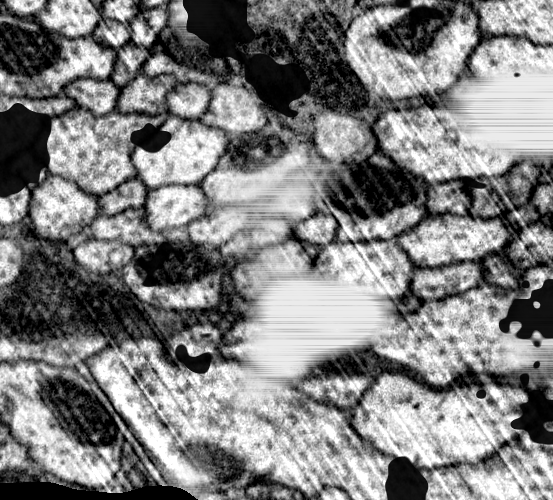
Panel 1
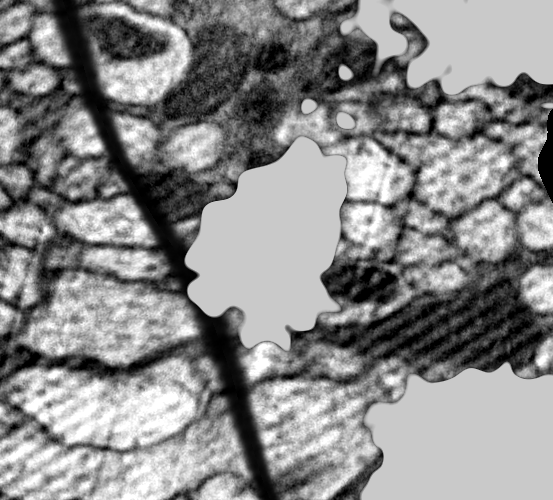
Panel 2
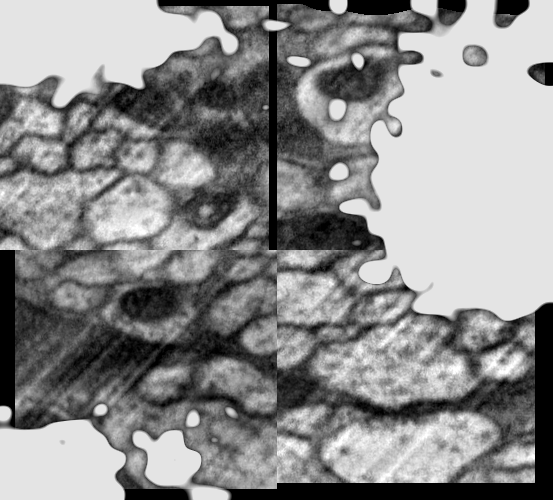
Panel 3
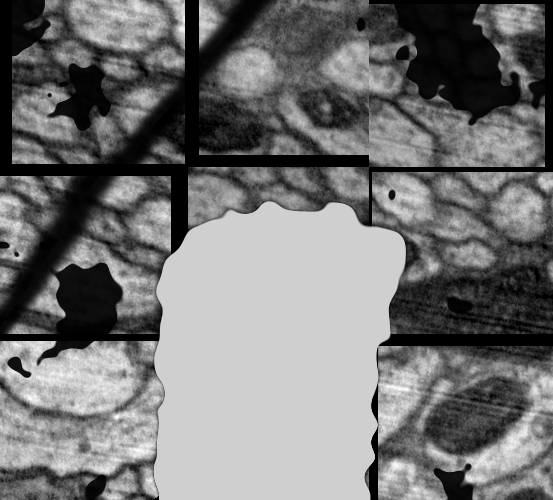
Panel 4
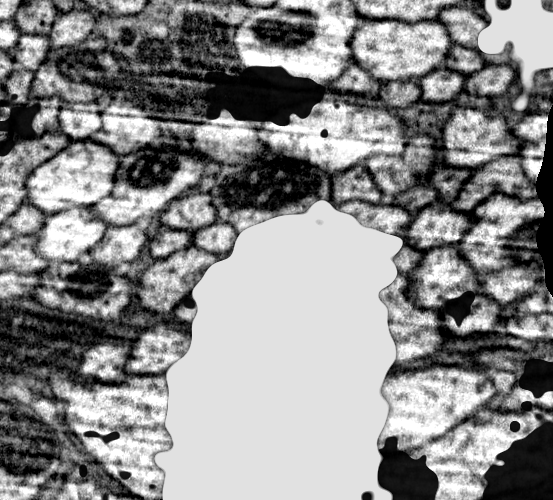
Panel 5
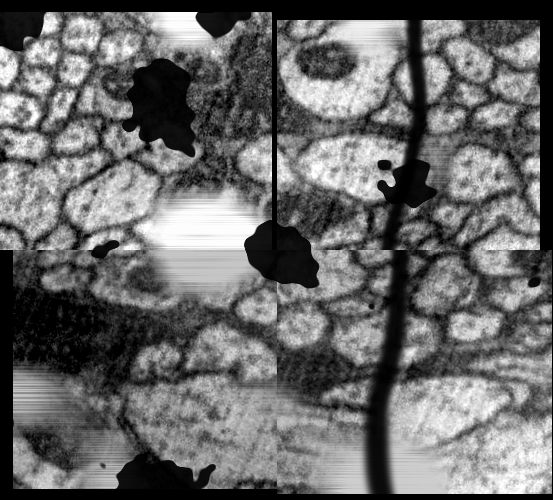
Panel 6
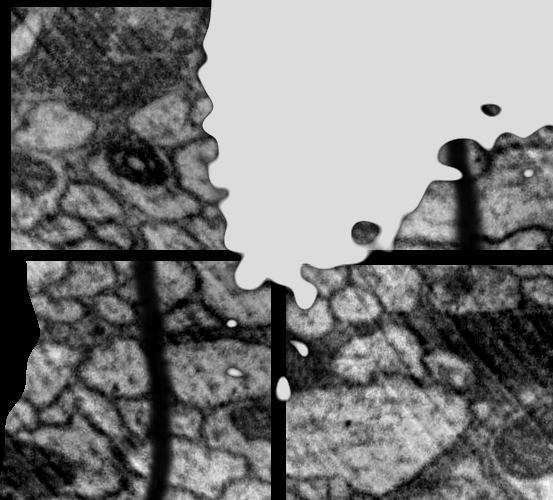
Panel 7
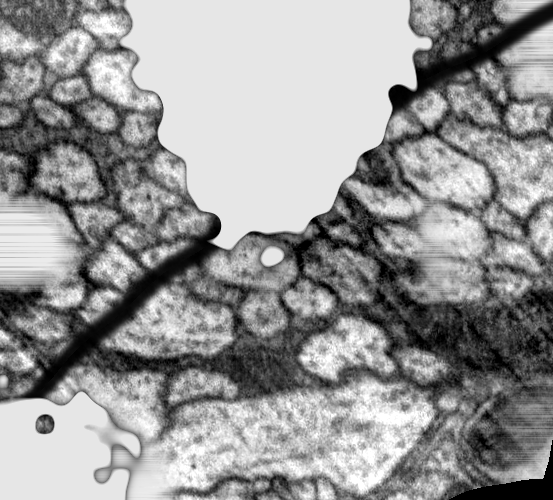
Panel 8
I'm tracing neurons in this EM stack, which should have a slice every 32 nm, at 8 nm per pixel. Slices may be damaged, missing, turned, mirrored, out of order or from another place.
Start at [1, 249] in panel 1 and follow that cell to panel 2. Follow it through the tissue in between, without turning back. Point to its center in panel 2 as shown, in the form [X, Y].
[550, 289]

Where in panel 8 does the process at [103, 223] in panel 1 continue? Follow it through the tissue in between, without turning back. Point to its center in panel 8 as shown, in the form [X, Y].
[520, 255]

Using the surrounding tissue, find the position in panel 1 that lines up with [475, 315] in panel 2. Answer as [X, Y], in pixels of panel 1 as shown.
[58, 292]

